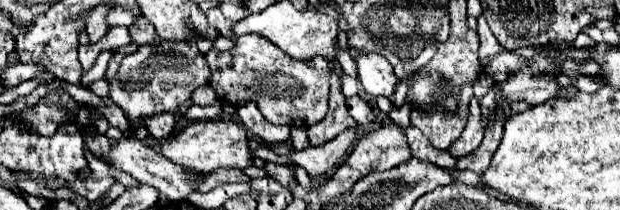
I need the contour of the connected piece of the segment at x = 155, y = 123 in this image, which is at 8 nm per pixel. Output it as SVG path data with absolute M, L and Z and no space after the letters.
M158 113L148 119L148 131L154 139L166 141L176 131L176 119L172 113Z

